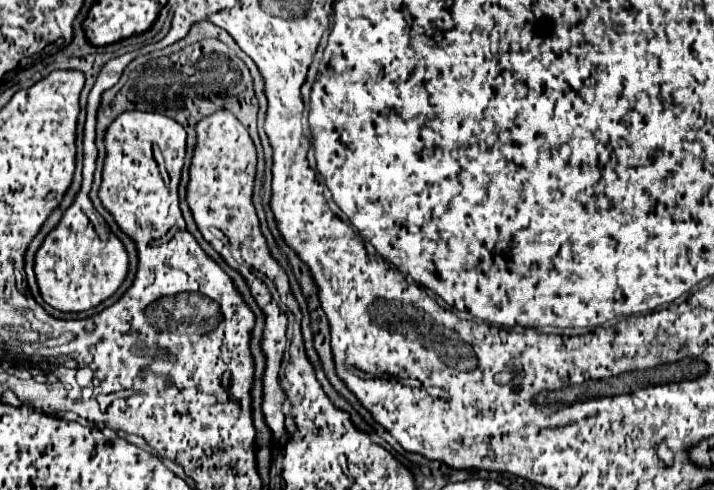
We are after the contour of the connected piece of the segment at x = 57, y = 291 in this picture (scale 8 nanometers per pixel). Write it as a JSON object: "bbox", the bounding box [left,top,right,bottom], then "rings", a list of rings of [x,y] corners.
{"bbox":[36,125,128,313],"rings":[[[96,125],[84,127],[84,181],[76,195],[76,201],[64,213],[60,223],[50,231],[36,253],[36,279],[40,285],[42,299],[64,313],[88,311],[108,297],[112,297],[128,275],[128,253],[122,241],[110,233],[108,223],[96,213],[90,201],[90,187],[96,171]]]}

